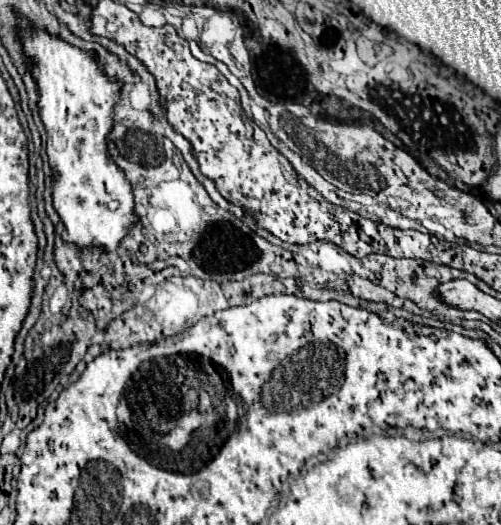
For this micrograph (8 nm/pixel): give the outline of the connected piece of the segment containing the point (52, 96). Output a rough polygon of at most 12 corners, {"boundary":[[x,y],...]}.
{"boundary":[[25,24],[63,240],[115,250],[135,222],[109,162],[119,82]]}

